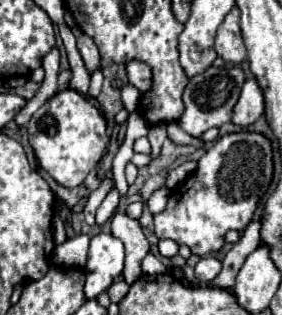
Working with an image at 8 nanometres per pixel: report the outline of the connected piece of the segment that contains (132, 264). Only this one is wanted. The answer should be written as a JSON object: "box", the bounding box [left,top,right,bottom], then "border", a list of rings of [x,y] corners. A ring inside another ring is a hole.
{"box":[111,212,149,284],"border":[[[115,212],[115,216],[111,218],[111,234],[125,244],[127,262],[123,276],[127,284],[133,284],[141,276],[141,262],[149,254],[149,242],[141,230],[139,220],[131,218],[125,212]]]}

